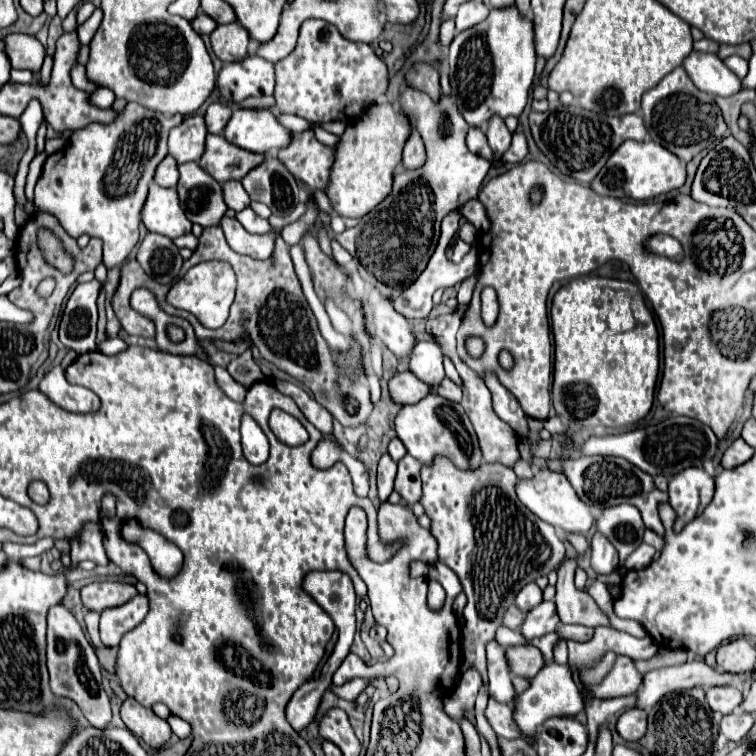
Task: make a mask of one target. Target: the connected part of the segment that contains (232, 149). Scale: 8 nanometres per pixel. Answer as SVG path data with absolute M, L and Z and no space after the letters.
M206 136L206 152L200 158L200 166L220 184L228 180L242 180L254 166L264 160L264 154L254 154L244 148L228 144L222 136Z

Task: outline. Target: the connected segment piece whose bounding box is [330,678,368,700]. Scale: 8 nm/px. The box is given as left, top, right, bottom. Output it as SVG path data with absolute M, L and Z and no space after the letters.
M354 678L354 680L350 680L350 682L346 682L344 686L330 686L330 690L336 694L336 696L340 696L340 698L344 698L344 700L356 700L358 698L358 694L364 690L364 686L368 684L368 680L364 680L364 678Z

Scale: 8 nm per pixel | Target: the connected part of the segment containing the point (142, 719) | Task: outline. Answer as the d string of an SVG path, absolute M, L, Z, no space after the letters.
M126 698L122 702L120 718L124 720L126 728L134 736L142 738L152 748L164 748L168 738L170 738L170 734L172 734L172 730L170 730L166 720L156 716L152 708L144 708L142 704L138 704L132 698Z

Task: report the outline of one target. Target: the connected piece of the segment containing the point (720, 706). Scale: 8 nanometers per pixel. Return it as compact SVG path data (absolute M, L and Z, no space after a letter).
M716 686L706 690L706 698L712 710L718 710L722 714L732 714L742 704L744 694L732 686Z

